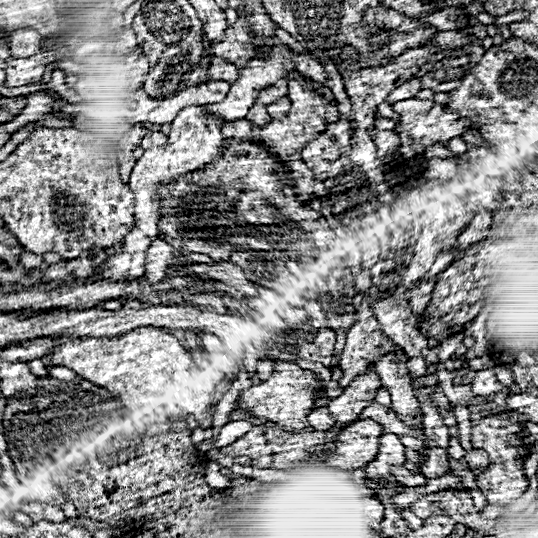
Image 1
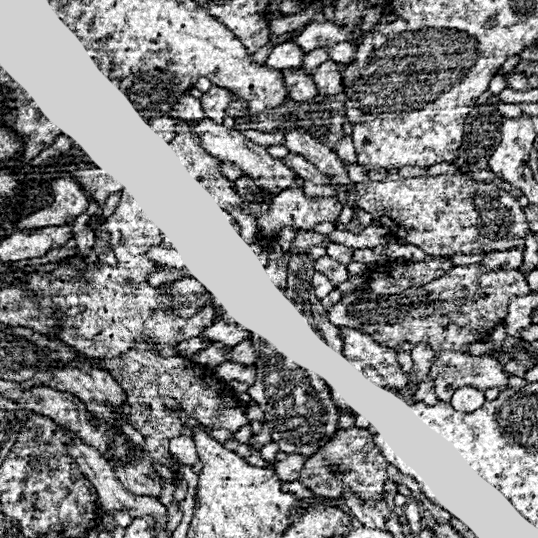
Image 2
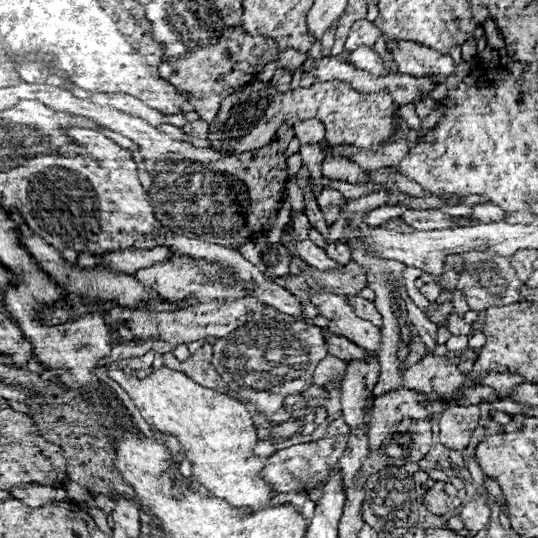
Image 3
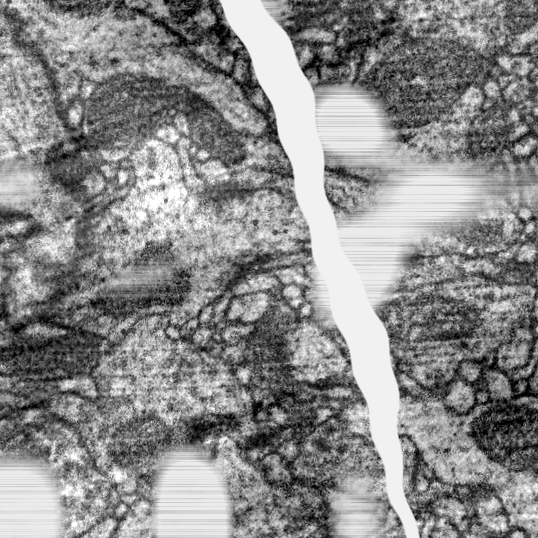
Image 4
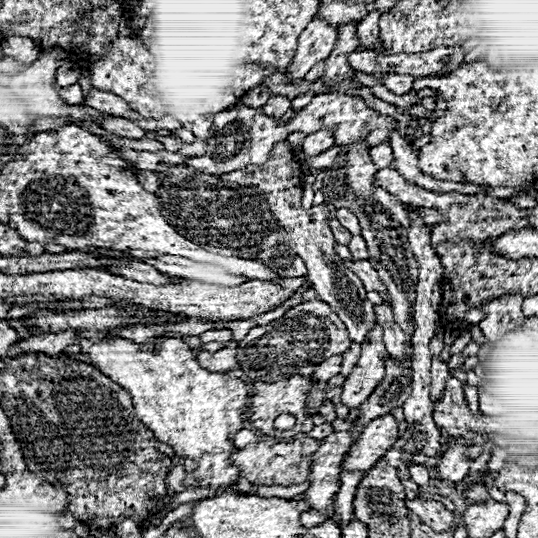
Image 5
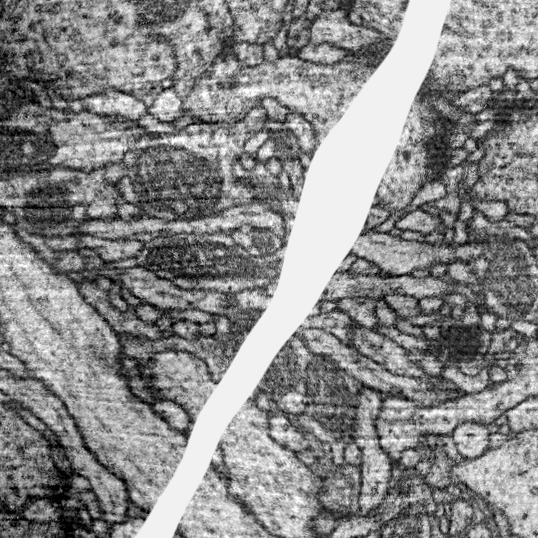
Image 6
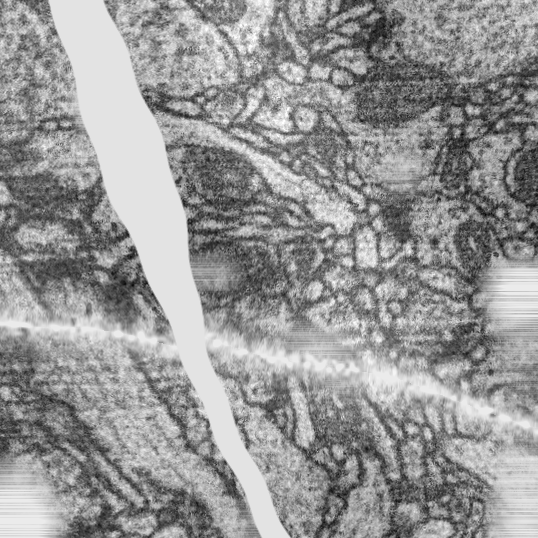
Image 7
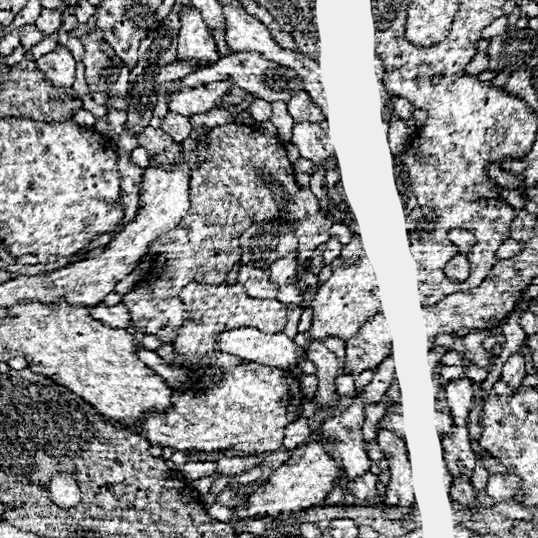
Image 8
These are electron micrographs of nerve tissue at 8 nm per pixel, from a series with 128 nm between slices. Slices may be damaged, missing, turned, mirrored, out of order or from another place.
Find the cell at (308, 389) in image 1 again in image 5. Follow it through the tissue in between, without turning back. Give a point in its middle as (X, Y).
(288, 396)

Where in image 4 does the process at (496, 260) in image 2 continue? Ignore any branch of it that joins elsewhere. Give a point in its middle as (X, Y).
(527, 253)

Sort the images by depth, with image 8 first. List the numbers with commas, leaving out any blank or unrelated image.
8, 1, 5, 3, 6, 7, 2, 4

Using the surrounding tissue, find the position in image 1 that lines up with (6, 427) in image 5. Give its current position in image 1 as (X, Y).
(6, 439)

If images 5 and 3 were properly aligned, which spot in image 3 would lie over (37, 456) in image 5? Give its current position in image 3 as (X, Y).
(34, 436)

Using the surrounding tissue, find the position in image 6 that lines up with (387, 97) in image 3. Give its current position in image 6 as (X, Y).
(414, 120)

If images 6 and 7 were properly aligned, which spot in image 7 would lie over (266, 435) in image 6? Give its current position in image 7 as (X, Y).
(276, 432)

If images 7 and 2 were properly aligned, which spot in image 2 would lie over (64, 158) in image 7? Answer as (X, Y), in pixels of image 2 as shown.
(78, 174)

